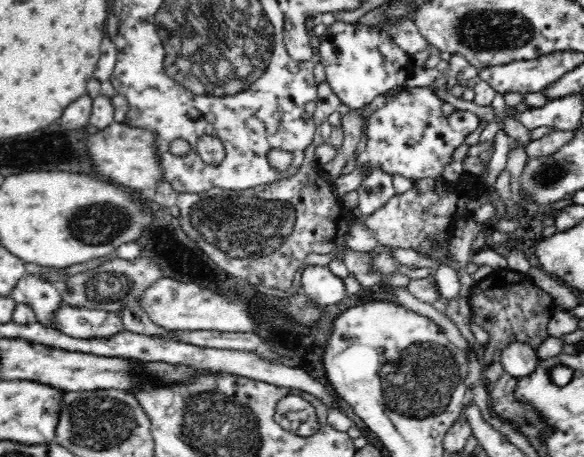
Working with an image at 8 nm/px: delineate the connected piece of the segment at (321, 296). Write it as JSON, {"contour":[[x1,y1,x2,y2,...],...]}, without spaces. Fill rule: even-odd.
{"contour":[[306,266,302,272,300,292,306,296,306,300,317,305,334,305,344,299,343,280,332,274,328,266]]}

